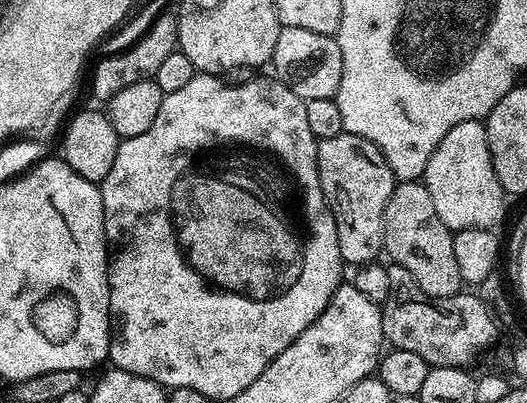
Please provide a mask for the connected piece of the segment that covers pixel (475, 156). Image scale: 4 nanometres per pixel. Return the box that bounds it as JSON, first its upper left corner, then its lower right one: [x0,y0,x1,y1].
[422,121,506,230]

